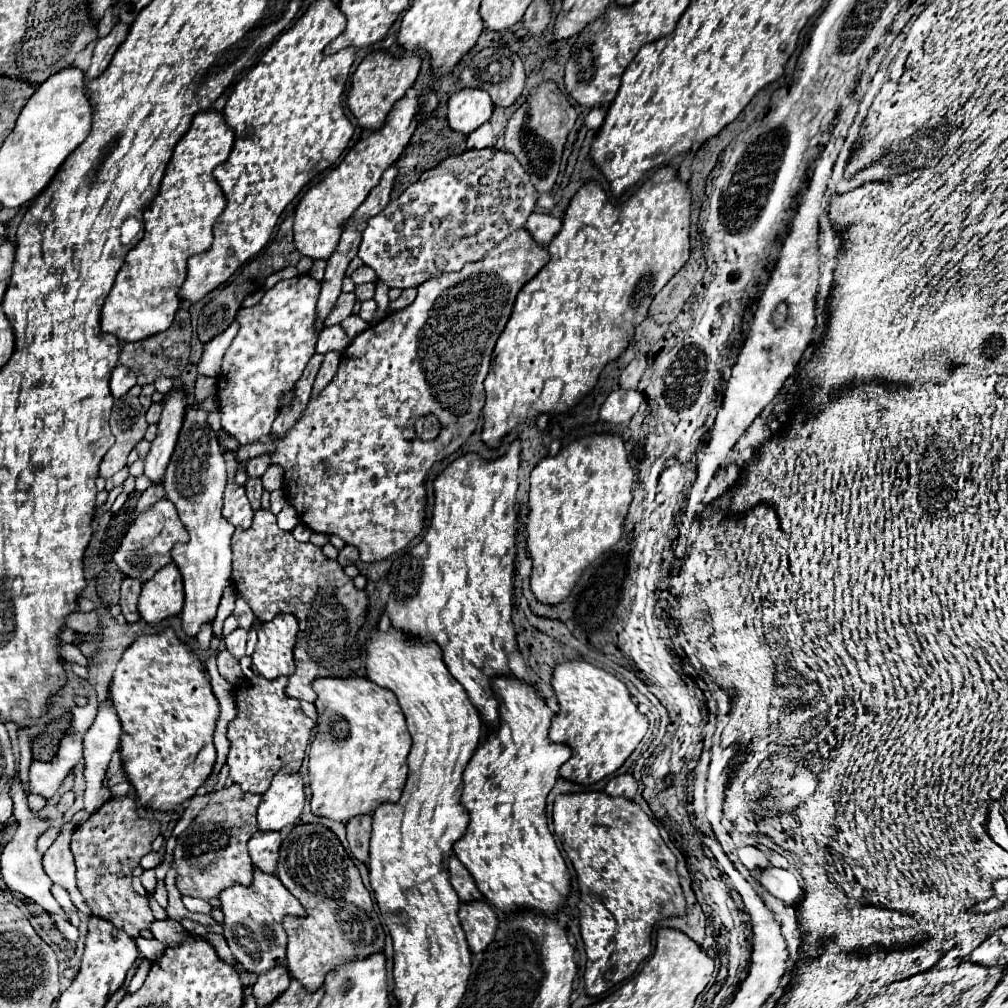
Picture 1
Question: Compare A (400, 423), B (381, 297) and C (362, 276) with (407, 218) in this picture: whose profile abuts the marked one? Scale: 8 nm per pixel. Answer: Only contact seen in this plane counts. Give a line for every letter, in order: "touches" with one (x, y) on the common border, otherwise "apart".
A: touches (471, 261)
B: touches (384, 283)
C: touches (372, 269)

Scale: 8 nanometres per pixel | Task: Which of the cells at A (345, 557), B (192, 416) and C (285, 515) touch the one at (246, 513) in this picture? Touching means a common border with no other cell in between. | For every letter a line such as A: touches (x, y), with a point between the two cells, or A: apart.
A: apart
B: touches (222, 508)
C: apart

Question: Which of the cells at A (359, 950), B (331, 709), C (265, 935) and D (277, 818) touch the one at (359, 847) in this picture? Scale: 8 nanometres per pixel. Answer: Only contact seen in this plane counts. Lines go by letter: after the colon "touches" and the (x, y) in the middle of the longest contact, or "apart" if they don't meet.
A: touches (351, 856)
B: touches (358, 816)
C: apart
D: apart

